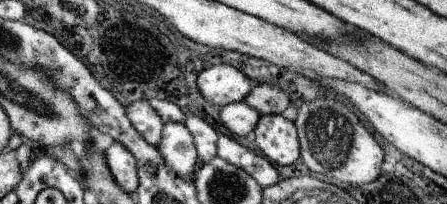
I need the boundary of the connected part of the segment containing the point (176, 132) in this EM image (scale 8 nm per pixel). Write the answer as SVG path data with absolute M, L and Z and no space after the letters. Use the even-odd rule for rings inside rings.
M184 122L163 124L163 134L158 147L165 162L182 177L191 179L198 163L193 135Z

